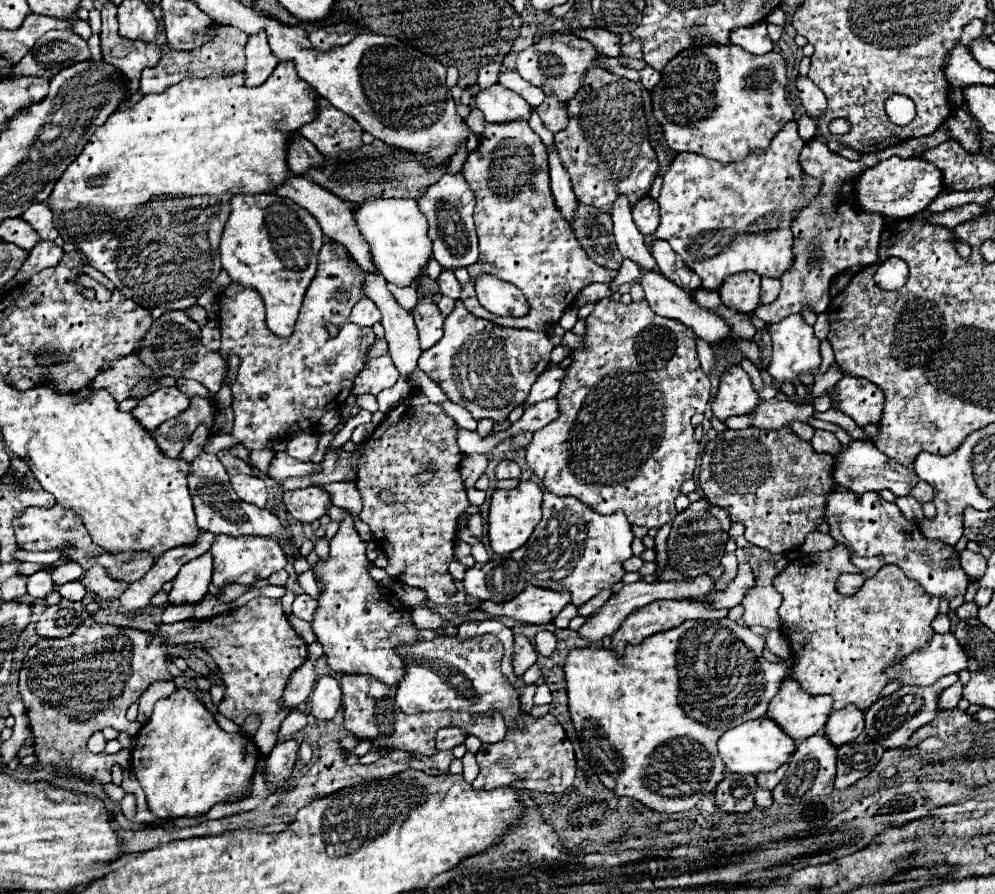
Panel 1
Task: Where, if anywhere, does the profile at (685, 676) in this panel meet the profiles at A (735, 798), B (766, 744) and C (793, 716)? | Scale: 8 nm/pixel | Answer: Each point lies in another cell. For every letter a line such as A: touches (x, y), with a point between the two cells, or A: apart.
A: touches (719, 782)
B: touches (730, 729)
C: touches (773, 696)

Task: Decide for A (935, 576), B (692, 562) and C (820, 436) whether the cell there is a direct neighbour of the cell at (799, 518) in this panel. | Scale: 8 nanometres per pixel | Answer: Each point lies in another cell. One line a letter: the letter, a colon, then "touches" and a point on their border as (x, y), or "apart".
A: touches (825, 503)
B: touches (719, 507)
C: touches (819, 451)

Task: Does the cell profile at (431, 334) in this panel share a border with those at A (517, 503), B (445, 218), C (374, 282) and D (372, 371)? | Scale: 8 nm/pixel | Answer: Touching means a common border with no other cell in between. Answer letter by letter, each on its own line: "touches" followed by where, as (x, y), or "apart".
A: apart
B: apart
C: touches (416, 331)
D: apart

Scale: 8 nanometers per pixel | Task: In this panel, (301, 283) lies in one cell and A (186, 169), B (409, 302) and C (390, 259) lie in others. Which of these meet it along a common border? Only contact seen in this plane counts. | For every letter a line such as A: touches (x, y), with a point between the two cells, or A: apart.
A: touches (223, 229)
B: apart
C: apart

